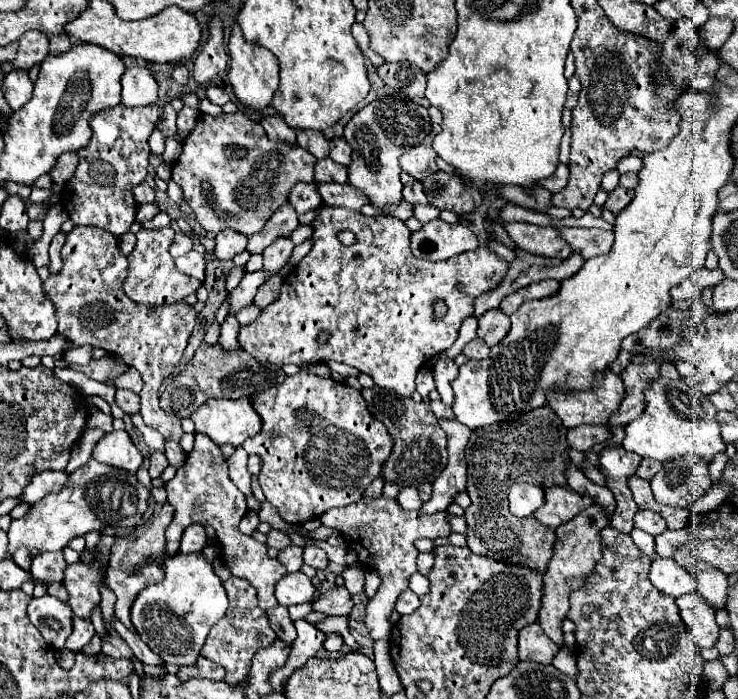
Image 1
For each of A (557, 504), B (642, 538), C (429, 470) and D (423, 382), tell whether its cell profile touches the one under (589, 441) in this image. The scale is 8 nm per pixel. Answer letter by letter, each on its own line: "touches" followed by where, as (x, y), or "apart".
A: apart
B: apart
C: apart
D: apart

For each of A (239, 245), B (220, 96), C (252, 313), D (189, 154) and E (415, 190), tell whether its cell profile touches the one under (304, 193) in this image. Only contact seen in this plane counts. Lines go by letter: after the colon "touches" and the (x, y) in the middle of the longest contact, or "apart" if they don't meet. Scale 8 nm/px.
A: apart
B: apart
C: apart
D: touches (293, 187)
E: apart

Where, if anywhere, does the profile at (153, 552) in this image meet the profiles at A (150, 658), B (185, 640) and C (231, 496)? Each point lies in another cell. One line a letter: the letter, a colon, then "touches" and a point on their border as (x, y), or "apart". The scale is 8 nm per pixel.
A: touches (124, 625)
B: touches (141, 591)
C: touches (167, 527)

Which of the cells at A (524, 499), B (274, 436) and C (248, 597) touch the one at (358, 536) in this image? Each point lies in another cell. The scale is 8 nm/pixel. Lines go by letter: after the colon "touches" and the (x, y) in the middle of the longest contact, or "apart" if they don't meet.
A: apart
B: touches (340, 506)
C: apart

